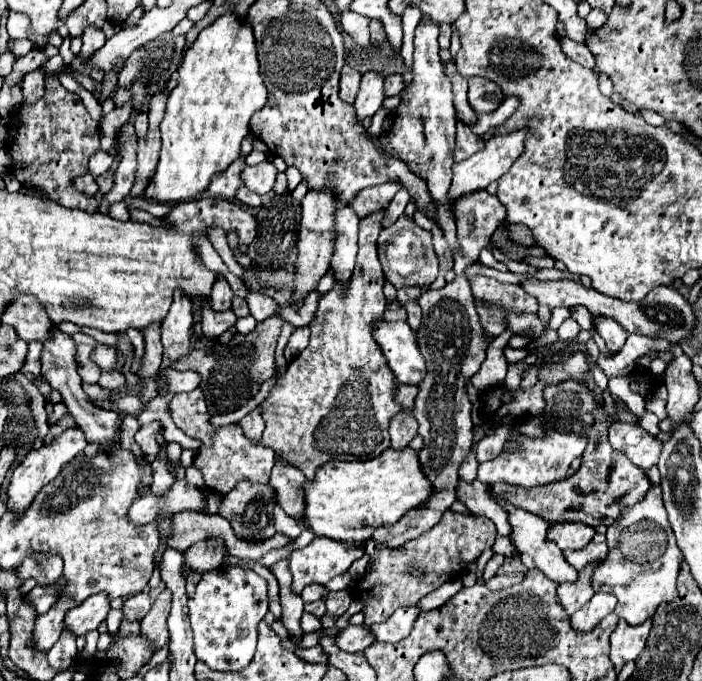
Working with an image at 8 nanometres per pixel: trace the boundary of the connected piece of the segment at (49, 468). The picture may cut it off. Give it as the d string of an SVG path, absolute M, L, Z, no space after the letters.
M71 428L71 430L65 430L63 434L55 436L49 444L43 444L41 448L37 450L31 450L27 454L27 458L13 470L13 476L11 476L11 484L9 484L9 502L7 506L15 512L25 512L25 508L29 506L29 502L33 502L37 490L41 490L45 484L49 484L59 472L61 468L71 462L79 452L83 452L83 448L87 446L87 440L85 440L85 434L81 428Z

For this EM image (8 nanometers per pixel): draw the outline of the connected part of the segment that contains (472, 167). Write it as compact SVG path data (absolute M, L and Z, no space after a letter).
M525 130L511 132L509 136L493 136L483 148L485 156L481 156L481 150L479 150L471 158L453 164L453 180L451 180L451 186L449 186L449 200L457 202L459 198L473 194L477 190L485 190L491 182L499 180L511 168L511 164L519 158L519 154L523 150L523 140L525 140Z

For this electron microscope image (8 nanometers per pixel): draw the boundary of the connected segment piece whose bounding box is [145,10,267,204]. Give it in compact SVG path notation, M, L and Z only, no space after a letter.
M227 10L213 24L199 32L197 40L187 48L183 62L177 70L177 86L171 90L165 106L165 118L161 122L161 160L157 164L157 174L145 190L147 198L161 204L185 202L209 186L213 174L221 174L233 160L241 154L241 140L249 132L251 116L267 104L267 88L263 84L257 48L253 38L253 28L239 18L237 12Z

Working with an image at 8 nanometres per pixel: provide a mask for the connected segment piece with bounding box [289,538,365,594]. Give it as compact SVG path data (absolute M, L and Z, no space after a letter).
M315 538L309 546L293 550L289 568L293 572L293 592L301 592L307 584L327 584L331 578L345 574L349 566L365 554L359 542L333 542L331 538Z

